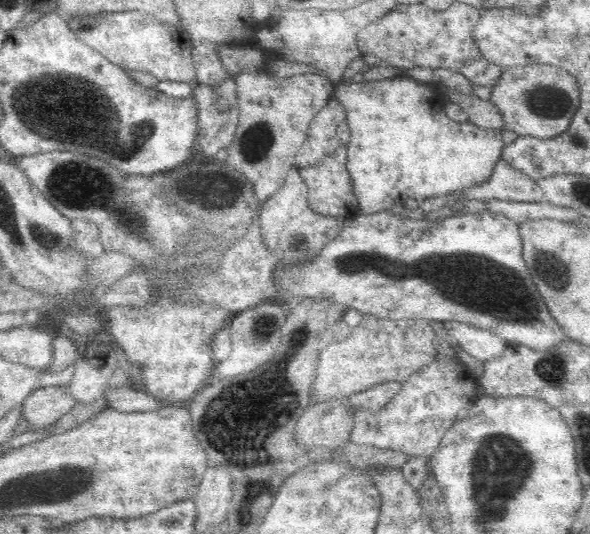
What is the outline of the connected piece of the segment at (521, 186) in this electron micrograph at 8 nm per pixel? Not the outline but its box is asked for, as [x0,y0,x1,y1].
[418,156,546,212]

